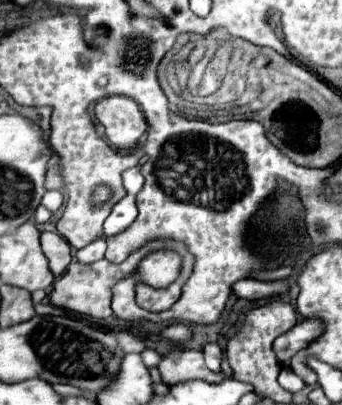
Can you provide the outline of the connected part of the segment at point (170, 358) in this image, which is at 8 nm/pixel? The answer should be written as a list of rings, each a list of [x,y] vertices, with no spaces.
[[[176,347],[170,353],[162,356],[157,366],[162,380],[167,385],[186,380],[203,380],[206,382],[222,382],[224,374],[210,372],[204,364],[202,352]]]

